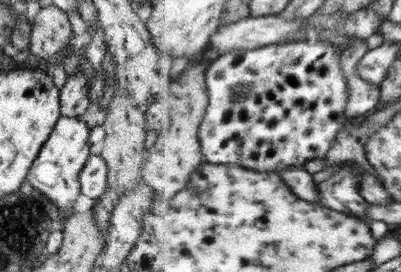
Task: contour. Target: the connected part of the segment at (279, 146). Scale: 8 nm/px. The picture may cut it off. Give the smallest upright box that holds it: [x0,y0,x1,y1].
[199,39,349,173]

